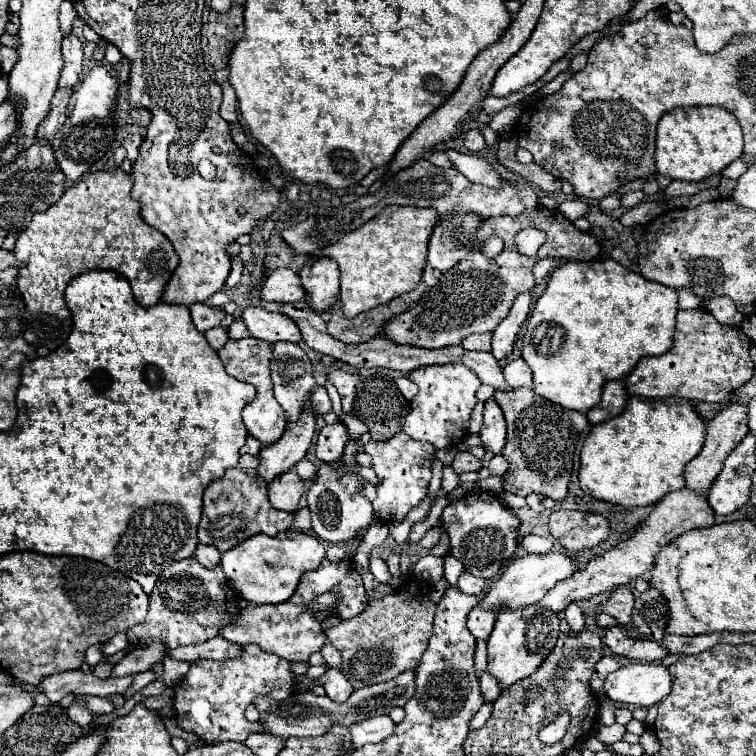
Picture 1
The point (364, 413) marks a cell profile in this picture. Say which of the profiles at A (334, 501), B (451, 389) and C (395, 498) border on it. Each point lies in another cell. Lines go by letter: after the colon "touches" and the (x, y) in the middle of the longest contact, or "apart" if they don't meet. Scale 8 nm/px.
A: touches (360, 421)
B: touches (406, 415)
C: touches (387, 439)

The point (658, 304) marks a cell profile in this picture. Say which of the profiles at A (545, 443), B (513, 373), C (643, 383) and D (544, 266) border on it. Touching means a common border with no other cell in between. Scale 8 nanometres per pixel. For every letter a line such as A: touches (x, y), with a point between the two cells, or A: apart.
A: touches (557, 403)
B: touches (530, 370)
C: touches (659, 354)
D: touches (553, 270)

